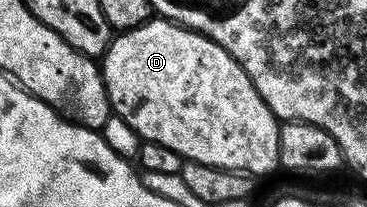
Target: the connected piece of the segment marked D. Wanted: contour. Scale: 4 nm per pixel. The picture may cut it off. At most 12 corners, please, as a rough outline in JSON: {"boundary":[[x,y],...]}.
{"boundary":[[166,18],[101,57],[111,111],[184,161],[262,178],[280,121]]}

